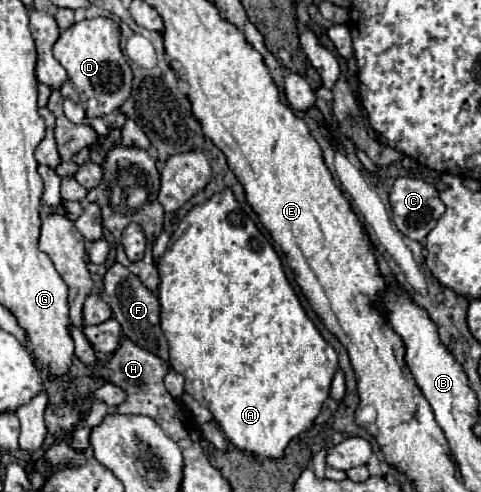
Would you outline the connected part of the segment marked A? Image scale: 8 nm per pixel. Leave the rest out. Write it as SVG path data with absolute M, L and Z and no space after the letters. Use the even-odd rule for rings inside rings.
M225 189L221 193L215 193L211 199L207 199L203 205L195 205L179 223L175 233L171 235L171 243L167 251L161 255L157 263L159 271L159 301L161 301L161 329L169 343L169 363L171 367L185 377L185 392L190 394L198 402L209 407L215 421L219 423L221 431L227 435L227 439L239 447L241 451L263 455L263 457L281 457L287 443L297 437L301 431L305 431L313 419L319 415L323 401L329 397L331 379L337 371L337 353L335 349L323 339L317 331L315 323L307 317L305 309L299 303L299 297L295 295L293 287L289 285L281 259L267 241L267 237L255 227L251 217L241 209L241 205L235 201L233 191Z

